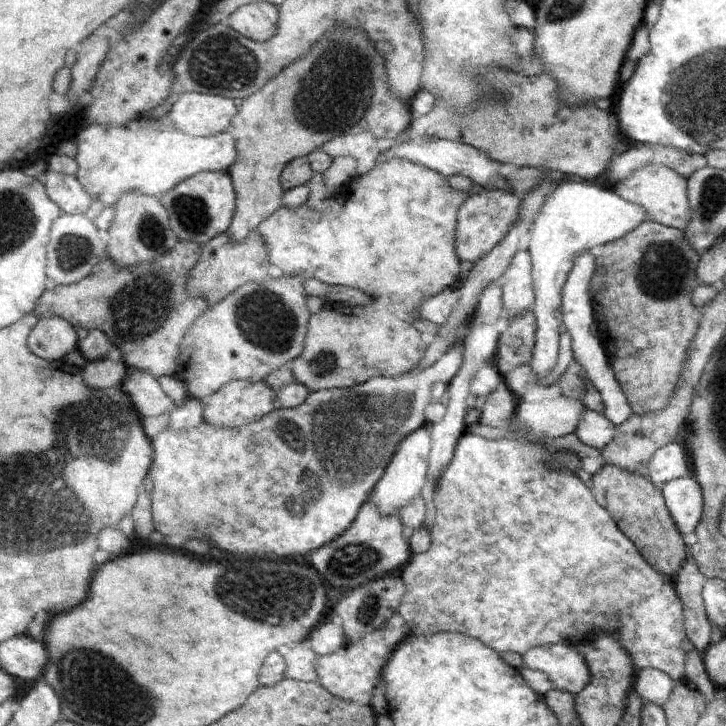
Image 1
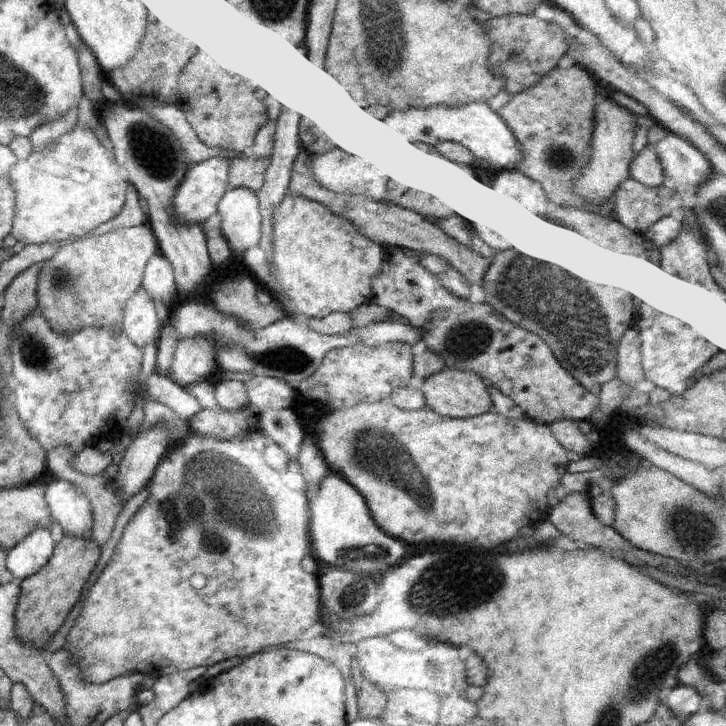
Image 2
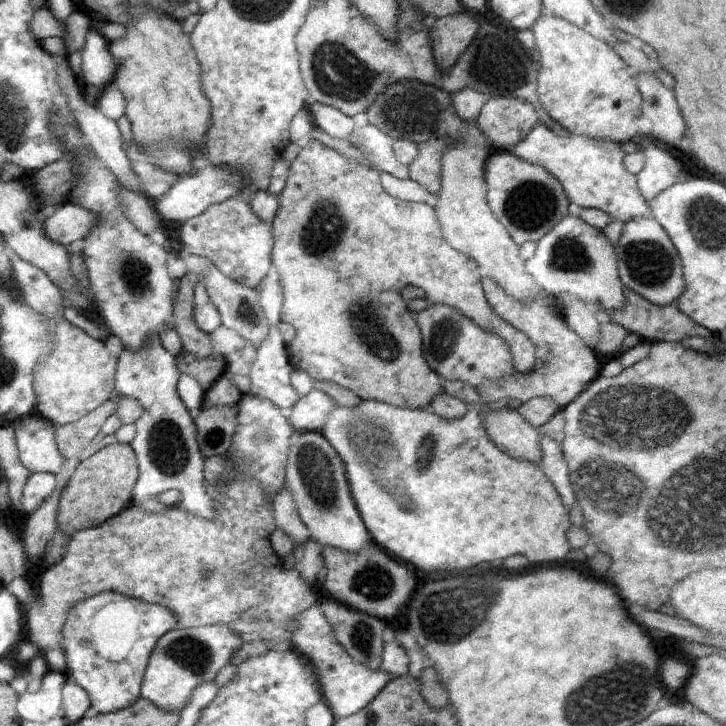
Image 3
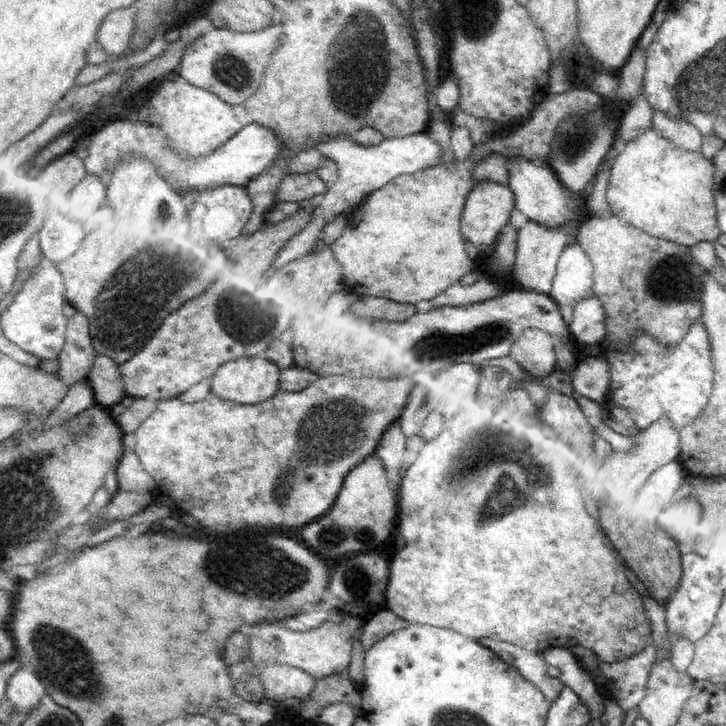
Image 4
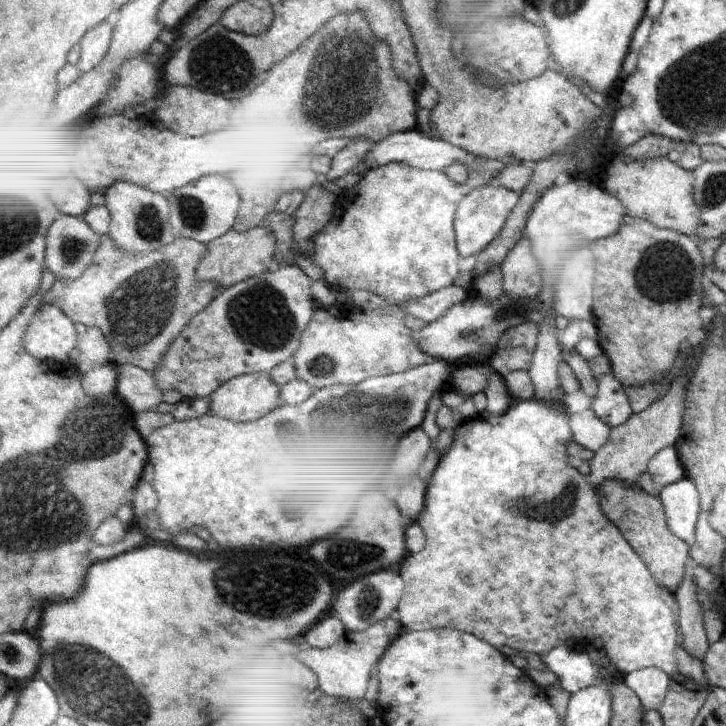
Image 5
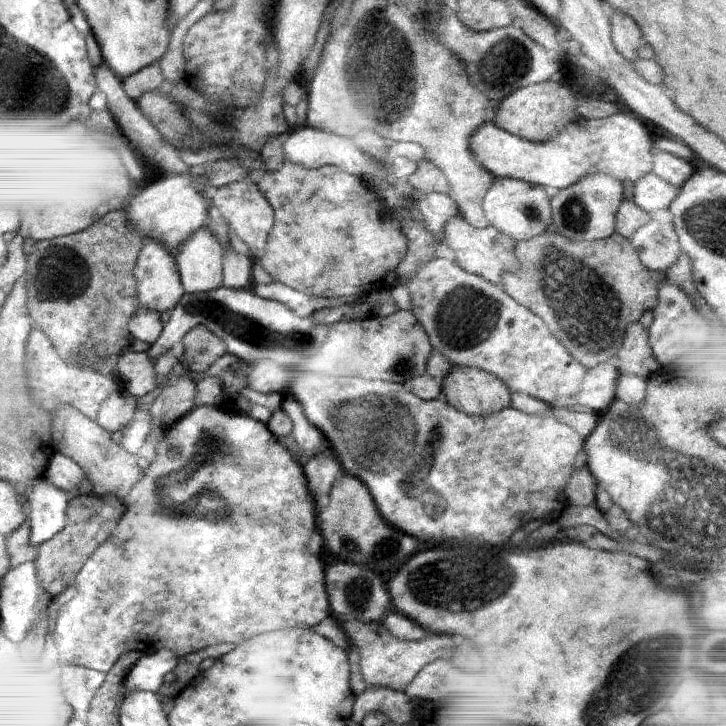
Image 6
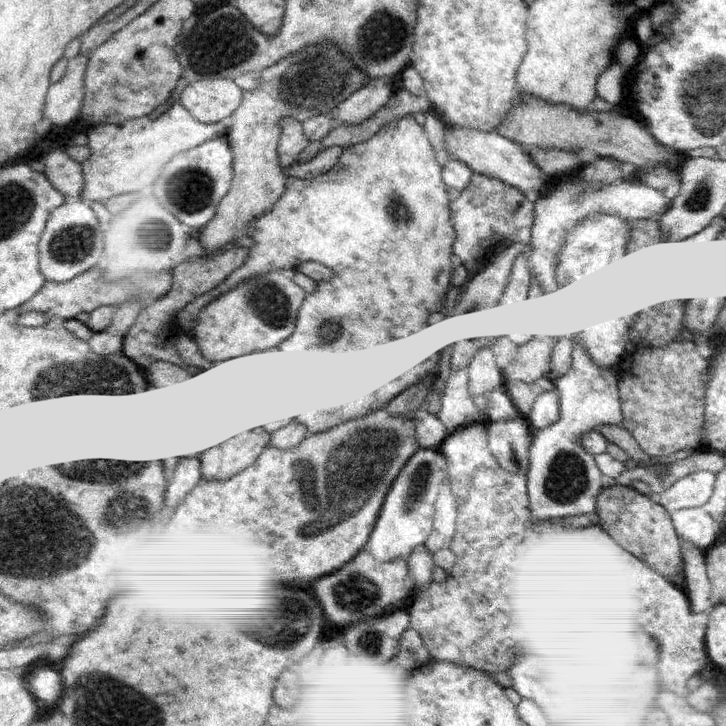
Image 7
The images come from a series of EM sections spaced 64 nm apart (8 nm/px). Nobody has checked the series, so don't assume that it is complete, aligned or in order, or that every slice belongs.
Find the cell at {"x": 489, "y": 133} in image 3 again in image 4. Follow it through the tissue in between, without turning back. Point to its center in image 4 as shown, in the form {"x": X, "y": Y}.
{"x": 195, "y": 122}

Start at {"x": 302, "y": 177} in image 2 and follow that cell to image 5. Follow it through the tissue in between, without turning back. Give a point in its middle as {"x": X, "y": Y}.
{"x": 233, "y": 259}

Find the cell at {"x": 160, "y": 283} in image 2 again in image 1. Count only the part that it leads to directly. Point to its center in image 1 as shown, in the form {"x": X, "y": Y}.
{"x": 594, "y": 366}

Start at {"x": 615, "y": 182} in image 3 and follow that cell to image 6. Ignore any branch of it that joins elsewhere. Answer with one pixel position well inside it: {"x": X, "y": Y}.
{"x": 618, "y": 146}

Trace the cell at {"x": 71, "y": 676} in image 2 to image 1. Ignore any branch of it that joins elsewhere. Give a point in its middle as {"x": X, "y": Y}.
{"x": 653, "y": 686}

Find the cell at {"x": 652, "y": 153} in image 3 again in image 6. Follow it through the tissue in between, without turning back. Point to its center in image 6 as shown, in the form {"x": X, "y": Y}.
{"x": 653, "y": 195}

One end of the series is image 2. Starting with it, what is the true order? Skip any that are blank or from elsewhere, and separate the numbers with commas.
2, 4, 6, 5, 1, 7, 3

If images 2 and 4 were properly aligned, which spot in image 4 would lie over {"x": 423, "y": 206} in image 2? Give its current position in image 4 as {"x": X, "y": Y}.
{"x": 302, "y": 194}

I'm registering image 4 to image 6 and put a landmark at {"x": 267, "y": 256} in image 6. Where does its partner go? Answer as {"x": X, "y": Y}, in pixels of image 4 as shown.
{"x": 468, "y": 261}

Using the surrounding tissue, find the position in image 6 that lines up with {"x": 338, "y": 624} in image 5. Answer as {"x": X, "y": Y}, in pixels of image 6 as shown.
{"x": 387, "y": 624}

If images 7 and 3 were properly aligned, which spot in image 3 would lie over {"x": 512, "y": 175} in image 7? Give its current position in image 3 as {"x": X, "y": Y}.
{"x": 208, "y": 195}

